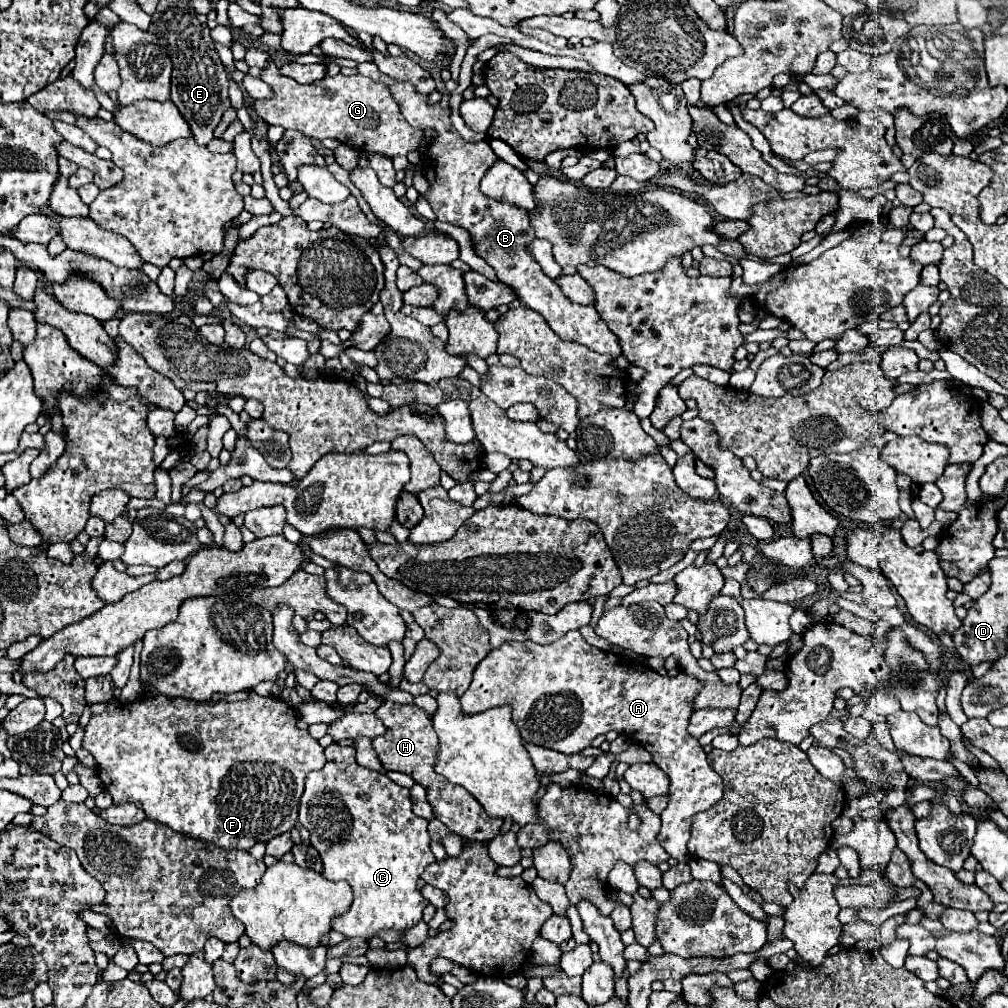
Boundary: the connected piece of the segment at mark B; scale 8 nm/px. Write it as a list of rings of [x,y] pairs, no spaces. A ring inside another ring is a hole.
[[[361,63],[357,71],[373,81],[385,83],[391,89],[395,101],[401,105],[403,117],[411,127],[417,127],[421,131],[431,129],[435,133],[427,151],[421,157],[421,173],[429,181],[429,193],[425,193],[423,197],[429,201],[437,219],[467,229],[473,239],[473,251],[495,269],[499,281],[511,285],[517,291],[517,295],[529,309],[545,317],[545,321],[557,333],[559,339],[585,345],[595,353],[619,357],[621,347],[617,345],[617,337],[609,333],[609,327],[597,317],[595,309],[591,309],[591,305],[585,307],[585,305],[571,303],[561,293],[561,289],[557,289],[555,281],[549,279],[539,267],[539,263],[533,259],[531,251],[527,249],[527,243],[535,239],[533,227],[529,225],[529,213],[517,205],[495,201],[481,193],[479,183],[487,173],[487,169],[497,161],[497,155],[493,153],[489,143],[463,141],[457,129],[451,125],[449,119],[451,109],[441,107],[439,103],[429,105],[427,95],[419,93],[409,81],[395,81],[389,75],[383,75],[373,63]]]

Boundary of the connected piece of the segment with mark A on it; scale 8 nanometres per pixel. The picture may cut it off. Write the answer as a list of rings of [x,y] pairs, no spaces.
[[[569,631],[565,637],[547,645],[539,645],[533,641],[507,641],[501,647],[491,649],[491,653],[477,665],[473,681],[467,693],[461,697],[461,709],[463,713],[473,715],[489,707],[509,703],[513,709],[513,723],[517,725],[523,741],[567,755],[581,753],[597,735],[605,735],[609,731],[617,731],[633,743],[641,743],[653,755],[657,767],[663,769],[671,779],[671,801],[661,813],[661,829],[657,841],[679,863],[687,863],[687,841],[691,835],[693,815],[707,811],[723,797],[723,779],[709,767],[703,747],[687,731],[689,717],[693,713],[693,701],[701,691],[701,685],[703,683],[699,679],[685,671],[681,671],[677,677],[661,677],[647,665],[643,667],[643,663],[635,659],[627,661],[627,657],[623,655],[601,651],[585,643],[579,631]]]

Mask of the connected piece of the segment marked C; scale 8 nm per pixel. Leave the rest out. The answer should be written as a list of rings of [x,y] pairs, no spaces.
[[[337,743],[325,749],[327,763],[321,771],[313,771],[305,779],[305,791],[299,805],[299,823],[309,829],[311,845],[323,859],[323,877],[329,881],[347,881],[353,889],[353,903],[347,913],[331,921],[331,929],[347,937],[371,939],[383,929],[405,931],[421,921],[421,911],[429,905],[421,897],[425,881],[421,873],[429,863],[435,861],[429,847],[427,821],[411,811],[409,789],[399,787],[383,773],[357,765],[353,747],[341,747]]]

